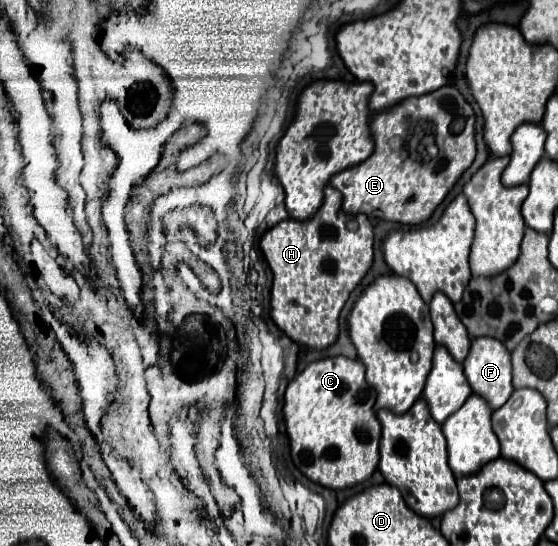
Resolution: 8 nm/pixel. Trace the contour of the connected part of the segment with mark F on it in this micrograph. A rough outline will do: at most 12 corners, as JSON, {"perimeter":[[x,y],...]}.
{"perimeter":[[479,338],[463,362],[471,390],[493,410],[511,392],[511,358]]}

